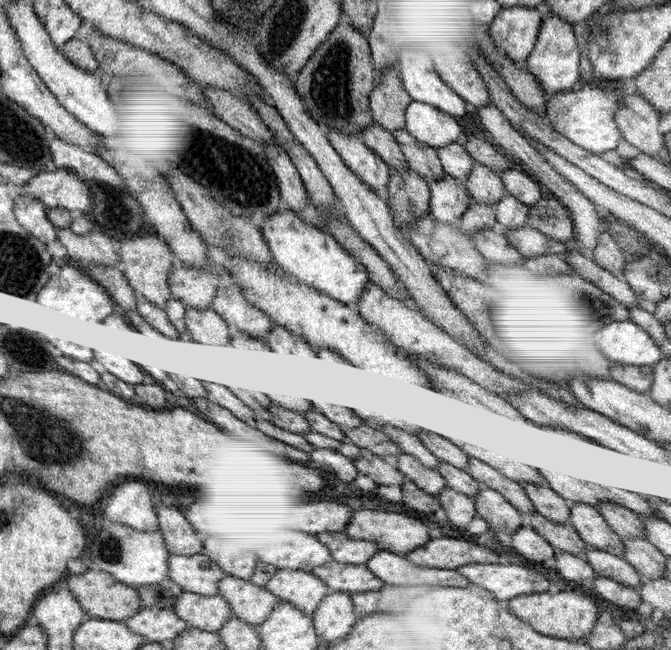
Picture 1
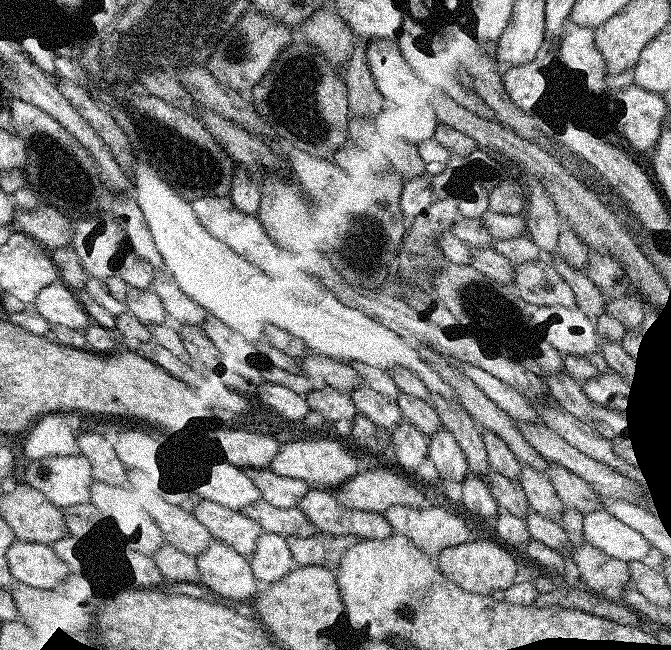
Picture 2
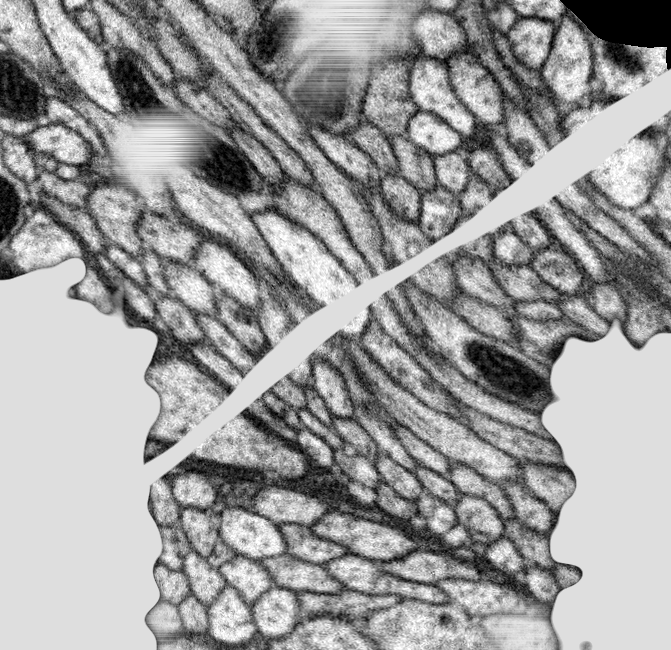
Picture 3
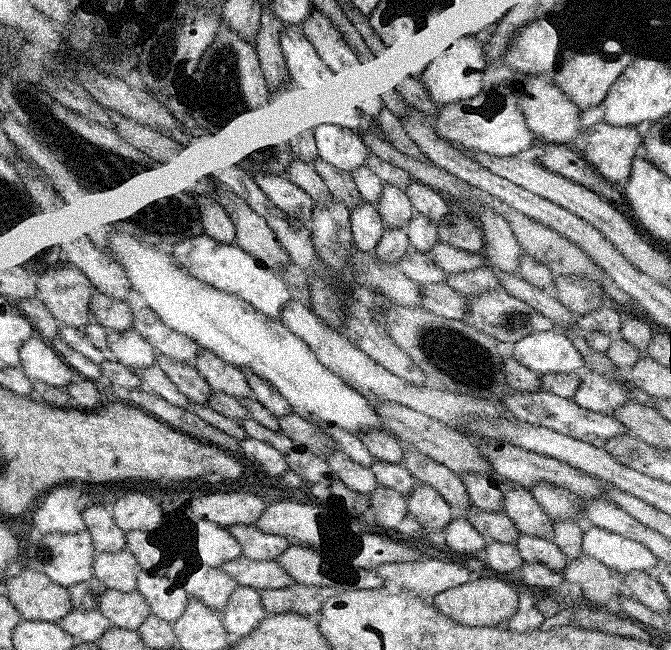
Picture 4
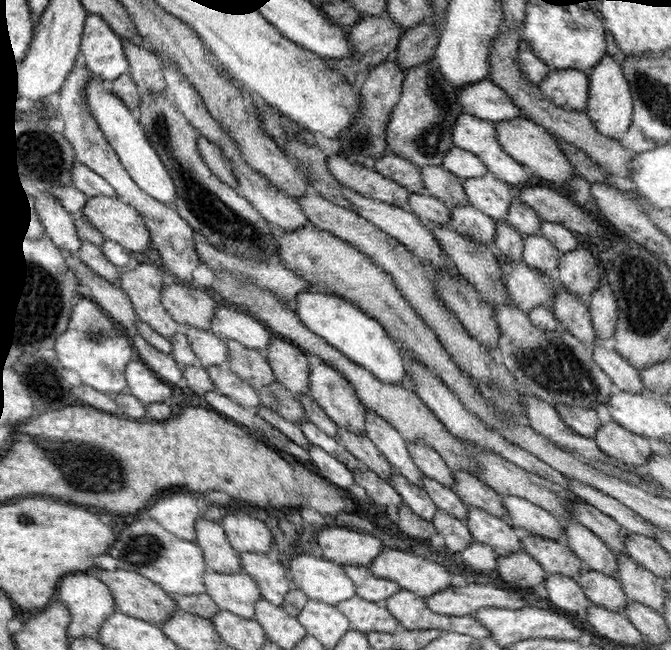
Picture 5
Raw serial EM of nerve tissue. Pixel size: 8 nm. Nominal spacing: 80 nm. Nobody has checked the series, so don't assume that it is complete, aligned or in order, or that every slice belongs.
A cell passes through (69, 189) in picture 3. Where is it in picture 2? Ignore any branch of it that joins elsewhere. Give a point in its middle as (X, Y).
(56, 232)

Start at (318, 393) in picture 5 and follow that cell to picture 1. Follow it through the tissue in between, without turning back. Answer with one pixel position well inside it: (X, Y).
(342, 415)

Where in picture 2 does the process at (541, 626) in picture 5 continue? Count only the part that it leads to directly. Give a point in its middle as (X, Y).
(434, 530)

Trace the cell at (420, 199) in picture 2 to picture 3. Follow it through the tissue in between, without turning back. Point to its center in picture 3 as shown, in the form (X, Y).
(440, 211)

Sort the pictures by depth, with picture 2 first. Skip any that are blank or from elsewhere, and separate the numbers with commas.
2, 4, 1, 3, 5

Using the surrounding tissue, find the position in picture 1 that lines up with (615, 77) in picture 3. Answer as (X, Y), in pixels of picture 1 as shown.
(604, 56)

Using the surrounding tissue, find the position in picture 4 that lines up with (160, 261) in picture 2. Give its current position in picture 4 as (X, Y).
(141, 304)

